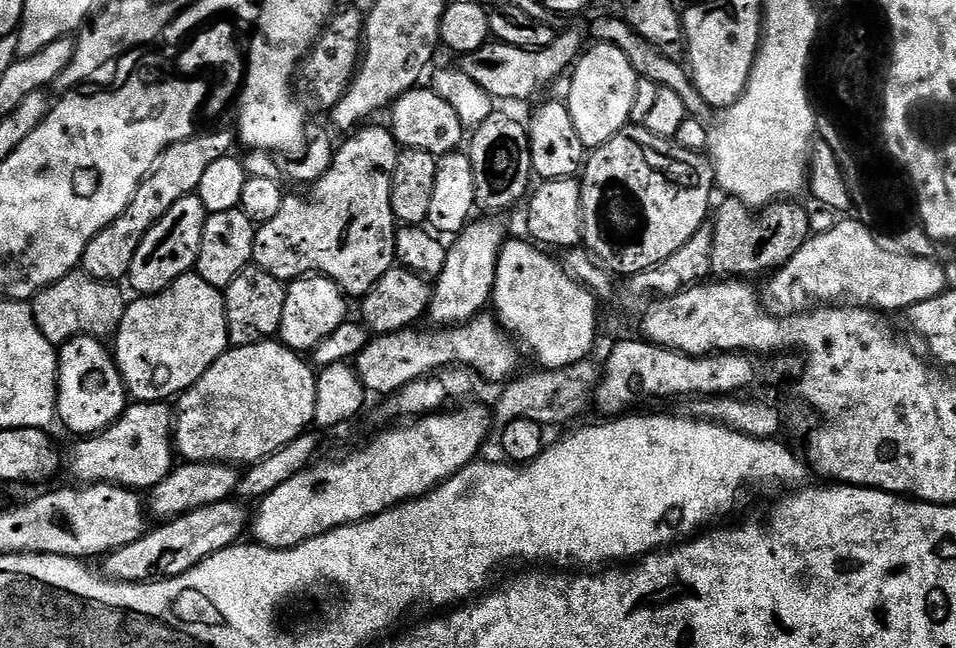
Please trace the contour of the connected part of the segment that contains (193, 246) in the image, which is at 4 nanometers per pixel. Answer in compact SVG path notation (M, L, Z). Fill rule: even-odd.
M193 194L186 198L178 198L166 214L142 238L142 246L134 253L134 262L130 262L130 270L126 284L140 296L153 296L156 292L166 290L179 276L193 271L198 258L198 250L202 246L202 230L210 213L205 210L200 197Z

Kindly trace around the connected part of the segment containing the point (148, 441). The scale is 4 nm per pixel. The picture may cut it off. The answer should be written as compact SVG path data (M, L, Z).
M132 402L124 413L107 429L96 435L76 440L72 448L72 457L67 457L66 468L72 471L73 481L86 484L120 484L133 490L150 490L174 467L174 412L167 403L142 404Z

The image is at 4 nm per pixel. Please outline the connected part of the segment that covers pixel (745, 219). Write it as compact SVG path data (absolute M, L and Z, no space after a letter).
M724 198L715 205L710 227L714 234L712 271L720 278L753 278L781 268L813 235L812 220L802 205L785 198L765 208L753 210L741 200Z

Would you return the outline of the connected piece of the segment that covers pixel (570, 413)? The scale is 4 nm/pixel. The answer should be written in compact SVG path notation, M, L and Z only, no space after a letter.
M591 359L582 362L572 363L570 366L539 369L530 374L519 375L510 380L503 388L505 388L496 402L496 406L492 408L492 422L497 429L502 429L510 422L517 421L518 418L528 418L545 426L551 424L562 424L568 420L574 419L586 406L591 403L593 394L599 387L600 377L602 375L598 364L594 364Z

